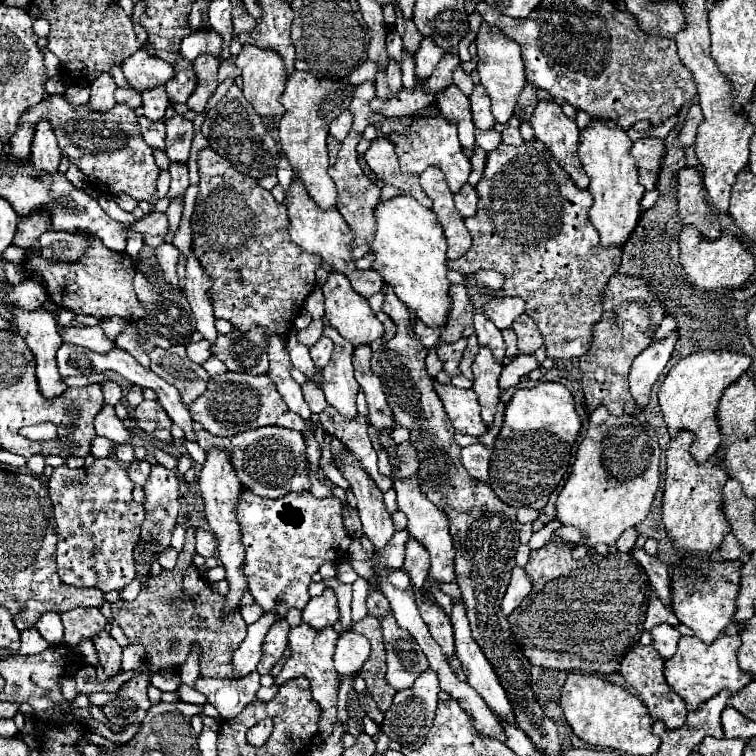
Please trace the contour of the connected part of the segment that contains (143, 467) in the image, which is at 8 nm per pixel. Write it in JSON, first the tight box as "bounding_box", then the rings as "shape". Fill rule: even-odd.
{"bounding_box":[127,459,151,485],"shape":[[[145,459],[143,461],[133,461],[127,467],[127,475],[135,485],[145,485],[145,481],[149,477],[149,471],[151,471],[151,463],[145,461]]]}

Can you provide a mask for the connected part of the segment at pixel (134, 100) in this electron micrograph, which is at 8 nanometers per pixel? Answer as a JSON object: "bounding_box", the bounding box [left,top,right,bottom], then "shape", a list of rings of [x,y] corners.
{"bounding_box":[115,89,143,109],"shape":[[[117,89],[115,97],[117,97],[117,103],[123,103],[123,105],[127,105],[131,109],[137,109],[137,107],[143,105],[141,93],[135,91],[135,89]]]}

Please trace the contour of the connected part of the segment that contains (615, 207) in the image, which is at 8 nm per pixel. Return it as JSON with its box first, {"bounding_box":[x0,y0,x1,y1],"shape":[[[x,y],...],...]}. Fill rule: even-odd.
{"bounding_box":[579,119,645,245],"shape":[[[591,119],[591,123],[583,131],[579,131],[579,159],[581,159],[585,173],[591,177],[589,193],[593,195],[593,205],[589,207],[589,219],[595,225],[595,229],[599,231],[603,245],[623,245],[633,235],[633,231],[639,223],[639,201],[641,201],[641,195],[645,193],[645,189],[639,183],[637,163],[629,155],[631,145],[633,145],[633,141],[629,139],[625,129],[621,129],[619,125],[607,127],[603,119]]]}

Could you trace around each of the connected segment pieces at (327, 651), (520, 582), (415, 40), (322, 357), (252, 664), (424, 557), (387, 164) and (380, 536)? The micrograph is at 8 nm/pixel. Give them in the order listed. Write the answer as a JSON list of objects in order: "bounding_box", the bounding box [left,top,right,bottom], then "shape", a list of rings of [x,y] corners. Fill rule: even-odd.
[{"bounding_box":[283,621,339,739],"shape":[[[301,621],[297,627],[289,629],[289,647],[291,647],[291,657],[285,661],[283,669],[295,669],[301,671],[299,675],[307,675],[311,683],[311,693],[315,699],[321,699],[321,721],[319,721],[319,735],[327,739],[331,735],[331,729],[337,721],[335,717],[335,701],[337,701],[337,685],[339,685],[339,673],[333,667],[333,651],[337,643],[339,633],[333,627],[327,629],[313,629],[309,623]]]},{"bounding_box":[501,565,533,615],"shape":[[[515,565],[513,571],[511,571],[511,583],[509,583],[507,593],[505,593],[505,599],[501,603],[503,613],[505,615],[511,615],[511,611],[531,593],[531,587],[533,585],[531,585],[531,579],[527,577],[525,569],[519,567],[519,565]]]},{"bounding_box":[403,19,423,55],"shape":[[[407,19],[405,21],[405,29],[403,29],[403,47],[407,49],[407,51],[411,51],[411,55],[415,55],[415,51],[417,51],[417,47],[419,47],[419,41],[423,39],[421,35],[419,35],[419,31],[417,31],[417,27],[415,27],[415,23],[411,23],[413,19]]]},{"bounding_box":[311,337,333,369],"shape":[[[321,337],[321,339],[311,347],[311,359],[313,359],[313,363],[315,363],[317,369],[323,369],[323,367],[329,363],[331,351],[333,351],[333,341],[327,339],[327,337]]]},{"bounding_box":[233,611,279,675],"shape":[[[269,611],[257,623],[249,625],[247,637],[239,645],[239,649],[235,651],[235,657],[233,657],[233,667],[239,669],[239,673],[249,675],[251,671],[255,671],[255,667],[257,667],[257,663],[261,659],[263,639],[265,639],[269,627],[273,625],[273,621],[277,621],[277,619],[279,619],[279,615],[275,611]]]},{"bounding_box":[403,537,429,589],"shape":[[[409,537],[405,545],[405,565],[403,567],[409,573],[413,585],[421,589],[429,573],[429,553],[417,539]]]},{"bounding_box":[363,137,431,209],"shape":[[[379,137],[371,141],[369,151],[363,155],[371,171],[375,173],[379,183],[393,185],[401,189],[405,195],[415,197],[421,205],[431,209],[431,199],[423,193],[419,185],[419,175],[417,173],[403,173],[399,169],[399,161],[395,155],[395,143],[389,137]]]},{"bounding_box":[335,451,395,549],"shape":[[[351,451],[335,455],[335,465],[351,485],[365,535],[371,539],[375,549],[385,547],[395,533],[395,527],[391,521],[391,513],[385,509],[383,493]]]}]

